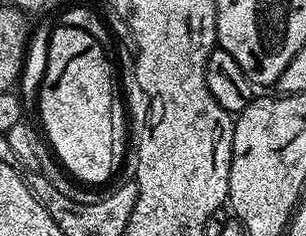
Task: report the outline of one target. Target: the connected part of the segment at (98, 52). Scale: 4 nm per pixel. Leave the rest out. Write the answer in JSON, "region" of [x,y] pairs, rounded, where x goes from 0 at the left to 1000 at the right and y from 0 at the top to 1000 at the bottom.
{"region":[[[186,102],[163,148],[160,246],[124,415],[127,525],[186,682],[245,763],[288,792],[359,763],[405,665],[405,479],[379,462],[379,360],[366,347],[353,237],[307,148],[281,148],[281,131],[255,114]]]}

